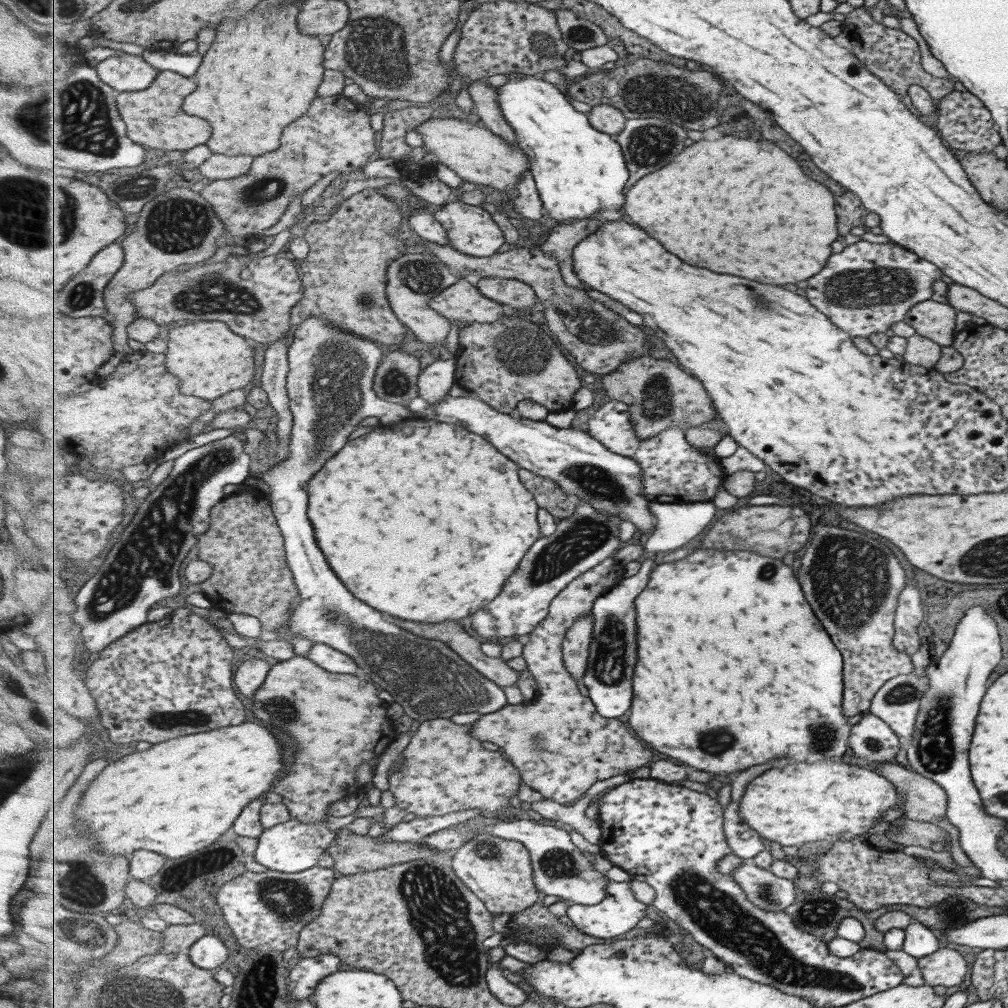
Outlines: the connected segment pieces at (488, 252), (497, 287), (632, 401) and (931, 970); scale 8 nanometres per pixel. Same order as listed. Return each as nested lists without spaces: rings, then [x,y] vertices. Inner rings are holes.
[[[451,201],[442,206],[437,212],[434,212],[434,215],[446,228],[450,245],[463,254],[489,257],[499,252],[499,248],[506,242],[505,233],[497,222],[493,220],[493,215],[489,214],[481,205],[472,206],[464,202]]]
[[[483,278],[478,281],[477,287],[487,298],[519,310],[535,306],[538,300],[532,286],[514,278]]]
[[[651,354],[623,362],[619,368],[602,376],[602,385],[611,400],[630,405],[634,429],[642,440],[649,440],[673,426],[682,426],[687,433],[696,426],[720,422],[714,402],[697,378],[681,370],[677,364],[669,360],[657,360]]]
[[[940,947],[927,956],[916,959],[924,984],[955,986],[967,974],[967,963],[957,951]]]

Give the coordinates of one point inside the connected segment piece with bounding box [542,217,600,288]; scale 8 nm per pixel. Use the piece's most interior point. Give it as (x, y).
(561, 242)

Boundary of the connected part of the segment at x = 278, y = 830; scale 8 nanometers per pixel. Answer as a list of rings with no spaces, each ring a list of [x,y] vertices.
[[[350,814],[345,817],[329,815],[317,824],[307,824],[301,820],[290,819],[284,824],[274,828],[265,829],[258,839],[258,846],[254,854],[254,860],[270,870],[277,870],[285,874],[303,873],[305,870],[314,869],[321,856],[335,843],[339,831],[350,826],[357,816]]]

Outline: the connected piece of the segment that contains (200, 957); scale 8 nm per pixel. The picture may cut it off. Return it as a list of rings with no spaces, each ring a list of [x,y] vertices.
[[[206,934],[189,950],[191,960],[199,967],[215,972],[219,968],[225,968],[225,962],[229,958],[229,948],[223,944],[221,938]]]

